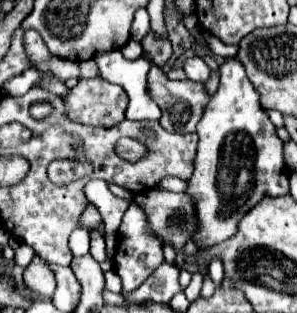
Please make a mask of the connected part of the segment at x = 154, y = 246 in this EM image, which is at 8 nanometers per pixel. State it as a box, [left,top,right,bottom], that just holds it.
[114,203,164,293]

